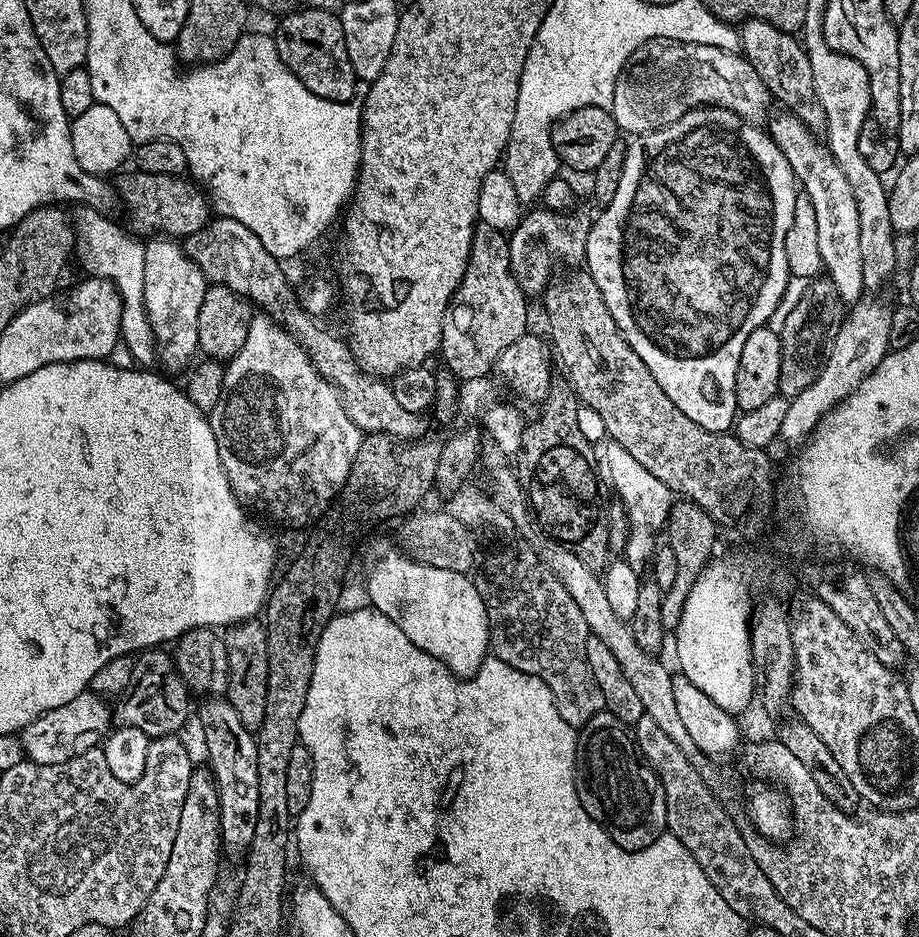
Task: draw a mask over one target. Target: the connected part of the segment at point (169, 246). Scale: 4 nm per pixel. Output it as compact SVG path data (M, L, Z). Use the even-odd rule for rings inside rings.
M172 238L164 240L147 241L146 255L148 257L148 271L144 273L144 308L148 311L148 324L156 338L158 360L168 368L189 367L188 359L197 355L200 343L198 342L198 310L202 310L202 298L210 287L210 281L204 272L192 259L191 255L184 252L183 243Z

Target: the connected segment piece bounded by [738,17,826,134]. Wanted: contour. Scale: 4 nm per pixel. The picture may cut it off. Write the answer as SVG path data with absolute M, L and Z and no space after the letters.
M749 17L739 25L738 42L741 53L751 65L755 77L762 80L778 101L784 102L783 107L795 113L812 132L818 134L825 131L824 110L816 98L810 60L801 41L793 33L782 31L772 23Z

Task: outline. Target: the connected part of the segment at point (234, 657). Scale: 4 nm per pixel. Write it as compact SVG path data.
M255 619L245 620L227 629L224 644L228 648L228 690L226 699L238 710L249 732L256 734L263 729L268 715L266 698L268 697L268 629L263 623L256 624Z

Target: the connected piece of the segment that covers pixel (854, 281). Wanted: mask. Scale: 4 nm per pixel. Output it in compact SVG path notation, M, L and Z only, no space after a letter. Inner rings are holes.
M812 142L812 146L802 146L788 164L792 167L799 187L810 198L810 202L814 202L814 218L818 218L818 254L822 254L826 280L841 305L852 304L859 296L865 295L862 257L858 250L858 207L854 193L839 169L838 162L823 143Z

